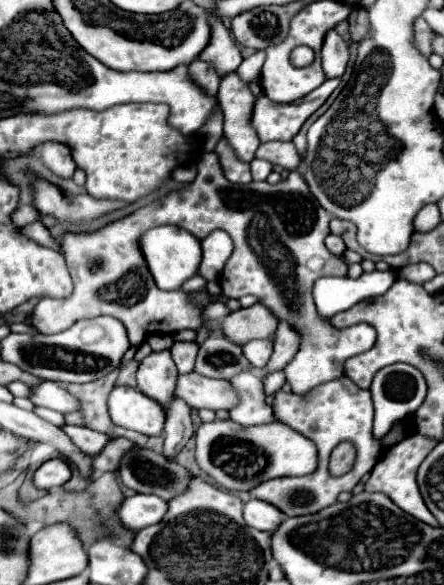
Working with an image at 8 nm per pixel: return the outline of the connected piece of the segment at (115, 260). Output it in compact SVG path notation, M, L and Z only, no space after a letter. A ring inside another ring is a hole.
M263 142L259 144L255 158L265 158L271 164L283 164L283 168L293 172L277 184L233 184L225 180L223 170L199 172L195 182L165 194L121 220L109 222L99 230L61 234L59 246L75 290L67 300L39 300L31 314L35 328L41 334L57 334L71 328L81 318L109 314L125 324L131 344L141 344L147 336L157 332L173 334L183 328L199 330L205 322L201 320L201 308L193 306L182 290L163 291L157 288L139 244L141 236L149 228L161 224L175 224L197 238L205 238L211 230L221 228L231 236L235 246L221 274L221 290L225 298L239 300L251 294L265 304L277 320L289 322L289 326L301 336L299 352L285 366L291 390L295 394L307 394L323 382L341 378L345 360L367 352L375 344L375 330L369 324L355 324L339 330L333 328L331 322L325 324L325 320L317 320L317 308L313 308L313 280L321 276L345 276L349 268L323 244L329 234L331 216L317 204L317 198L309 192L305 178L295 170L301 164L301 156L293 142Z

